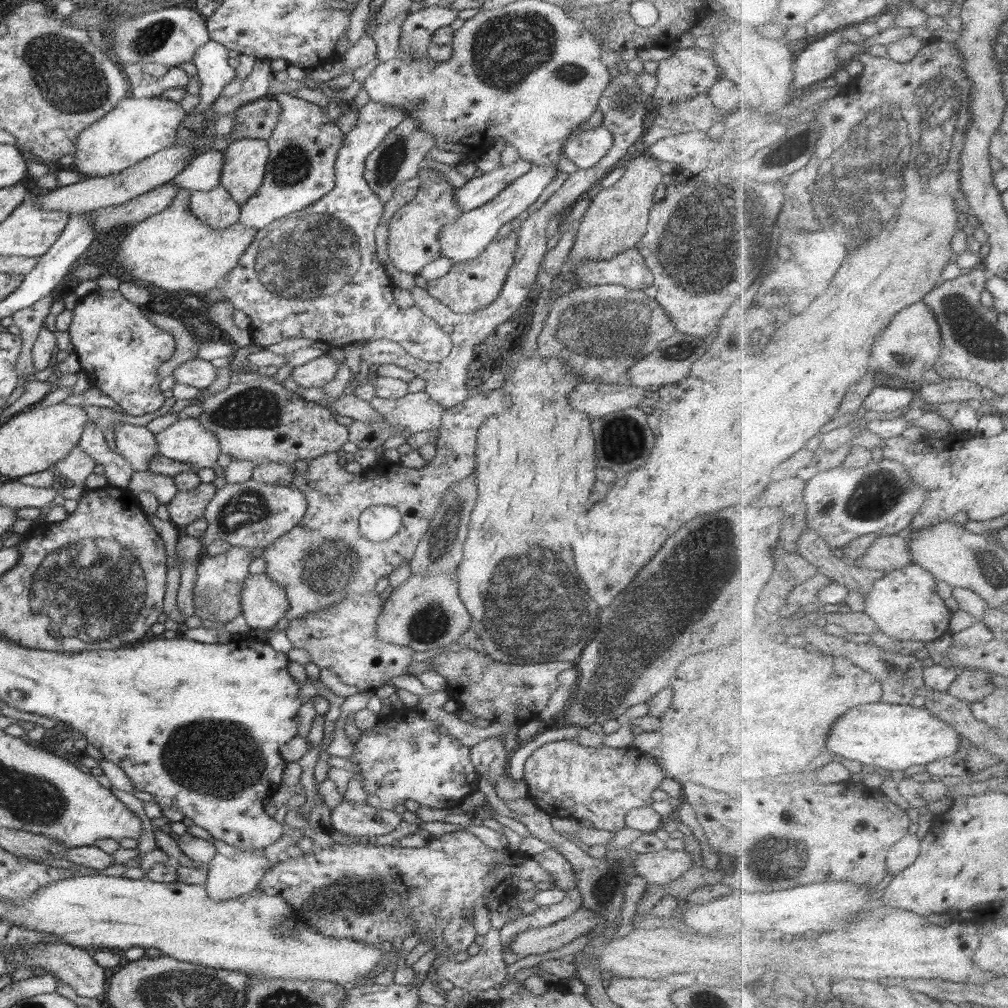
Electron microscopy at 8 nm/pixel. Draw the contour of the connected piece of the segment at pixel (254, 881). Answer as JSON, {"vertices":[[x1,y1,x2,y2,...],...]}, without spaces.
{"vertices":[[264,848,237,849,236,857,228,859,220,853,208,863,206,892,214,902,224,902,256,891,260,879,272,867,264,856]]}

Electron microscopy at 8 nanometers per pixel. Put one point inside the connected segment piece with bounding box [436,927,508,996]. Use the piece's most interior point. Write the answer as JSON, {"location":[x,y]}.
{"location":[482,973]}

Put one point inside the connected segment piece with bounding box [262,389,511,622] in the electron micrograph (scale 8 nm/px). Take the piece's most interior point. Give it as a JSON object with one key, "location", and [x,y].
{"location":[323,559]}

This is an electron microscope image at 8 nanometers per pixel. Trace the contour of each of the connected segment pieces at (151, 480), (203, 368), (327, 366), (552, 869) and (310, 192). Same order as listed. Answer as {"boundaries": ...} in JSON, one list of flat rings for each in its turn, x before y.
{"boundaries":[[[134,471,131,474,128,490,138,496,152,493,160,505,168,506,179,492,172,477,154,474,150,471]],[[196,358,179,364,171,375,175,384,186,384,205,391,214,382,217,370,210,361]],[[325,354,302,366,293,368,289,375,298,386,323,388,337,372,337,361]],[[546,849,533,856,551,874,553,883,562,890,570,890,577,886,577,878,571,862,556,849]],[[288,93,270,96,282,107,276,128,268,138,270,155,264,180,253,197,241,205,239,223,262,230,272,221,305,209,325,197,335,185,334,167,346,135,336,121,329,120,325,108]]]}

